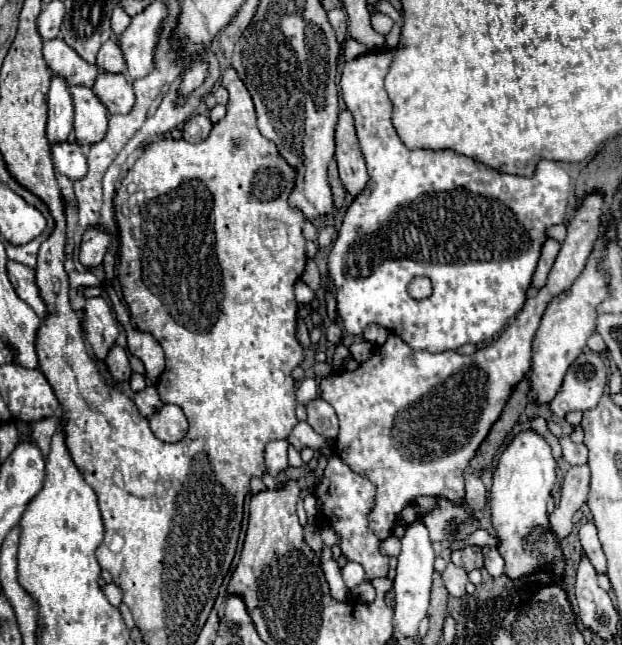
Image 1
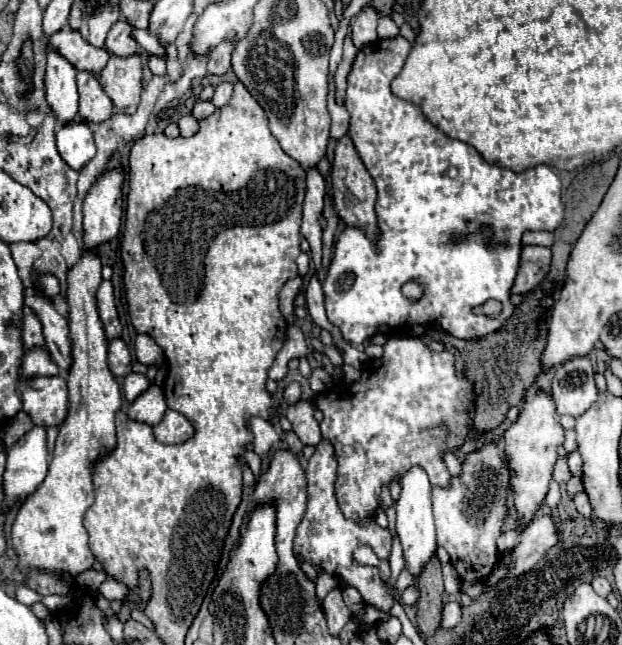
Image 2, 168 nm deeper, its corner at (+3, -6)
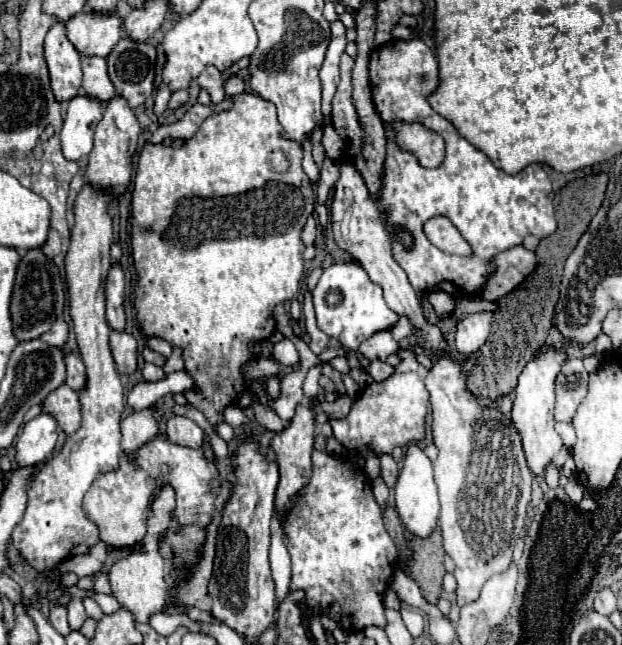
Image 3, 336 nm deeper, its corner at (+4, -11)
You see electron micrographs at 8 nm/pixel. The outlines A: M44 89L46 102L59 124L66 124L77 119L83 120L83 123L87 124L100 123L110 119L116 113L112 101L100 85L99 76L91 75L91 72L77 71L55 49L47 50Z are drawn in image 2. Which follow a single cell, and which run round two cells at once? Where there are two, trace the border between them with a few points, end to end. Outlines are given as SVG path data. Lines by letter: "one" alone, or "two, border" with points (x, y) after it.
A: two, border (79, 71), (75, 75), (78, 96), (78, 118)

